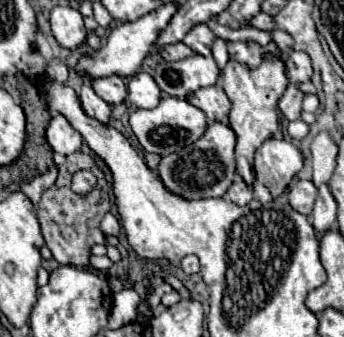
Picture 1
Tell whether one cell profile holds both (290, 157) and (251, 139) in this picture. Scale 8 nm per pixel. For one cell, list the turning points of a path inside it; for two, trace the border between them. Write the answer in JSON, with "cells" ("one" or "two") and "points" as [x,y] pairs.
{"cells":"two","points":[[257,183],[254,170],[254,156],[256,155],[257,149],[260,149],[261,145],[267,139],[270,139],[272,136],[277,135]]}

